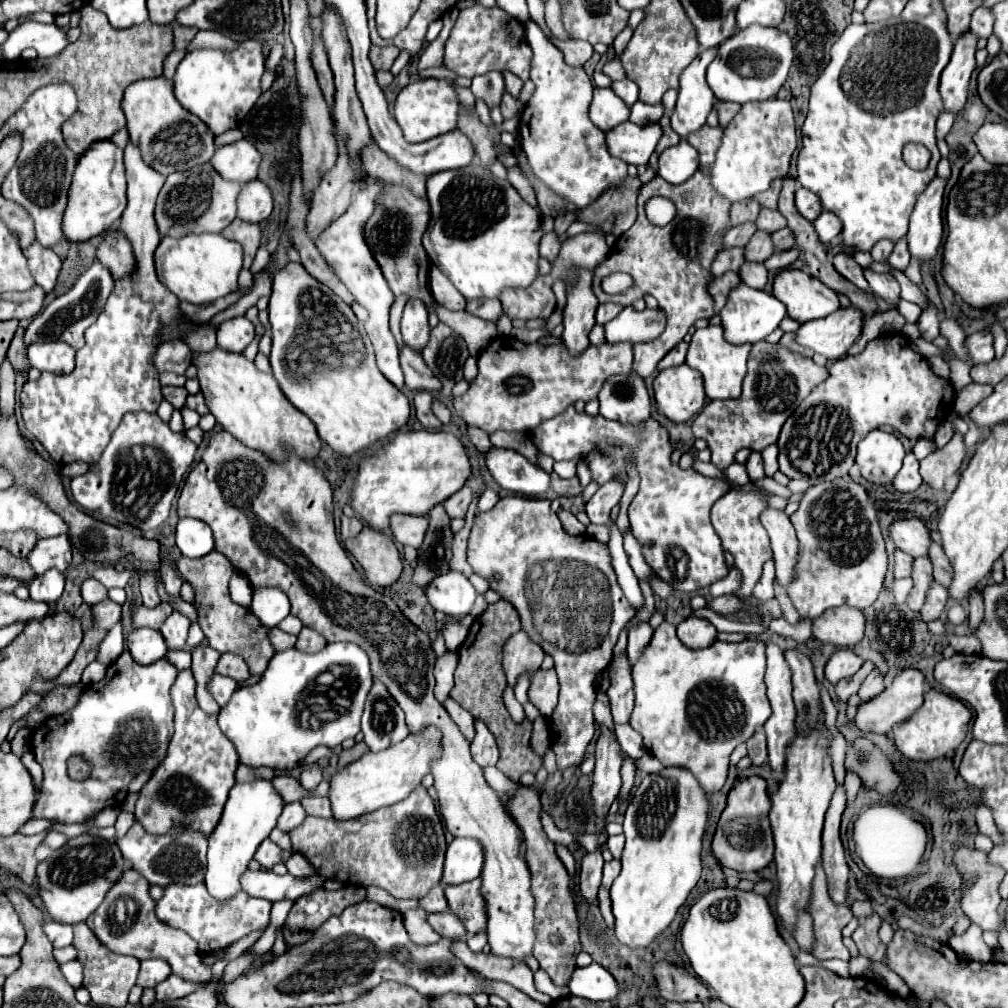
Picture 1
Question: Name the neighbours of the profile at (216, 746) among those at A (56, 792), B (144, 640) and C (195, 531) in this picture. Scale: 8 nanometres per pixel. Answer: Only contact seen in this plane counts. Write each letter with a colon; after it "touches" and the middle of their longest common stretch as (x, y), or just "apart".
A: touches (173, 722)
B: apart
C: apart

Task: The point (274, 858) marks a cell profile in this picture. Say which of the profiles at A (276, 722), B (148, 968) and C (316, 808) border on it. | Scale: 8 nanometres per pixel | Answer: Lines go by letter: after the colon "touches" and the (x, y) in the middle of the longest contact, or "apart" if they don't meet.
A: apart
B: apart
C: apart

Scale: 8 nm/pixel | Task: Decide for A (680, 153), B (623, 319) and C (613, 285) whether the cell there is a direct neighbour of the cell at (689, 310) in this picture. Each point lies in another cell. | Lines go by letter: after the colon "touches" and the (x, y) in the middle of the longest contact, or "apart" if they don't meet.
A: touches (691, 175)
B: touches (662, 330)
C: touches (615, 273)

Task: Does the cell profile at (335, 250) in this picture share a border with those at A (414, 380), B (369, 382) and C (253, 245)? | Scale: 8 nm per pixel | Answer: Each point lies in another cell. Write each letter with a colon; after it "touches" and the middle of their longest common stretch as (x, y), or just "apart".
A: touches (401, 369)
B: touches (376, 362)
C: apart

